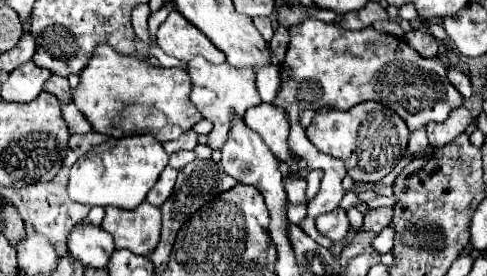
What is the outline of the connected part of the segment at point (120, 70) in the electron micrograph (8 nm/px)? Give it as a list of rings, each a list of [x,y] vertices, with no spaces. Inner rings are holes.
[[[96,47],[92,59],[88,61],[86,69],[80,73],[80,85],[72,91],[72,101],[76,103],[78,111],[90,121],[92,129],[102,133],[102,135],[108,135],[108,137],[122,137],[124,131],[120,129],[120,113],[130,107],[130,105],[154,105],[156,109],[160,109],[166,117],[168,117],[168,123],[154,131],[154,133],[144,133],[153,135],[158,141],[164,143],[170,141],[170,139],[176,139],[178,135],[182,135],[184,131],[192,129],[200,119],[200,111],[196,109],[196,105],[190,101],[190,91],[192,91],[192,83],[190,83],[190,75],[184,71],[184,69],[164,69],[164,67],[154,67],[142,59],[132,59],[132,57],[126,57],[126,55],[120,55],[116,51],[112,51],[112,47]]]

